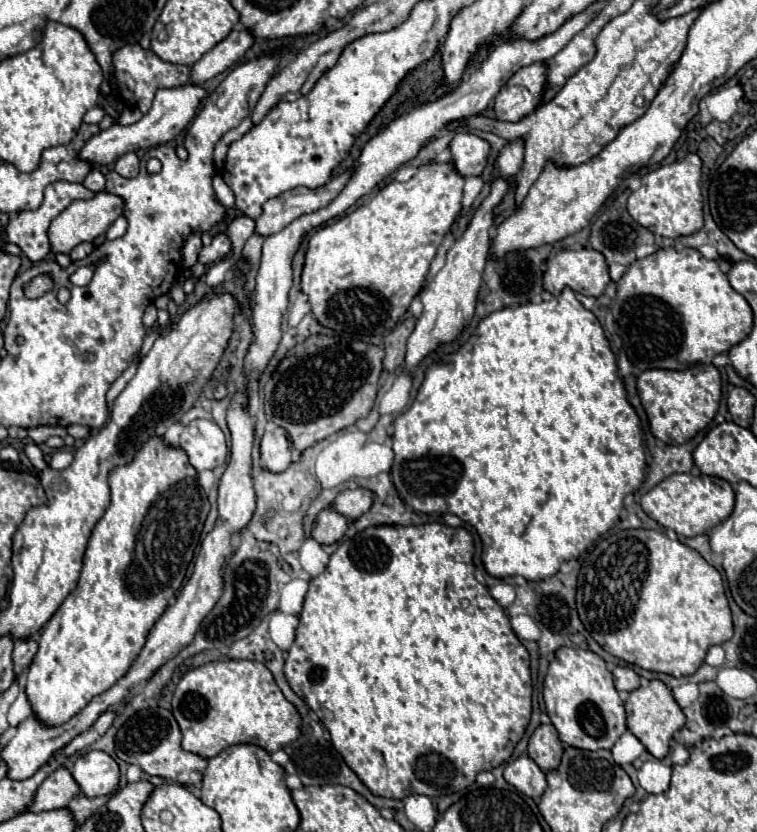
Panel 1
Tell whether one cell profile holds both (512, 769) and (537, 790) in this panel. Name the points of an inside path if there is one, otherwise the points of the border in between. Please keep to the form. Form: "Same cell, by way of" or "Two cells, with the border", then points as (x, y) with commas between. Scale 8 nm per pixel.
Same cell, by way of (534, 792)

